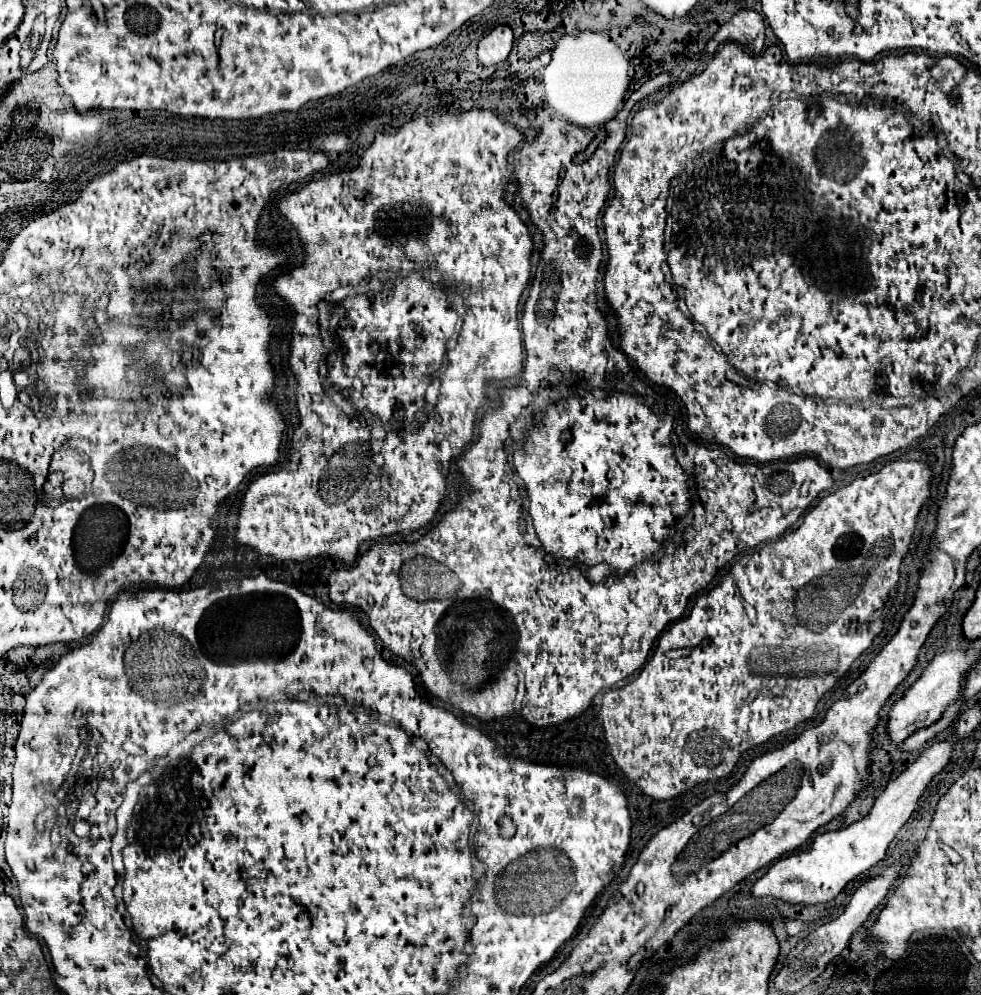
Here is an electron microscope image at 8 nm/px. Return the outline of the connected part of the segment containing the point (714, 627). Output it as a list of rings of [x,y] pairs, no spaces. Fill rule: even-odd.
[[[893,460],[885,464],[879,472],[873,472],[865,478],[853,480],[849,486],[831,492],[819,500],[815,508],[811,508],[801,526],[789,532],[787,536],[767,542],[759,546],[757,550],[745,554],[741,560],[733,564],[733,570],[721,580],[719,586],[709,590],[707,594],[699,596],[693,610],[679,618],[659,640],[653,656],[643,666],[637,678],[625,684],[623,688],[608,689],[597,693],[593,699],[593,705],[599,710],[599,719],[603,720],[607,744],[611,748],[611,754],[617,762],[617,766],[625,772],[627,778],[631,778],[647,796],[655,800],[671,800],[685,790],[697,786],[705,780],[719,780],[731,774],[735,768],[739,756],[769,740],[775,734],[781,734],[789,728],[793,728],[797,722],[807,720],[813,716],[815,706],[819,698],[835,686],[835,682],[851,668],[853,660],[859,658],[873,638],[883,628],[883,604],[889,600],[889,590],[897,590],[899,582],[899,564],[903,556],[909,550],[911,534],[917,524],[917,514],[923,506],[923,502],[929,498],[929,482],[931,482],[931,470],[923,462],[905,462],[905,460]]]

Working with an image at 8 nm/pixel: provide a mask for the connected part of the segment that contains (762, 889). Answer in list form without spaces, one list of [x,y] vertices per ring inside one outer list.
[[[947,738],[923,750],[917,762],[913,762],[903,774],[899,774],[885,786],[885,790],[877,796],[871,812],[863,820],[857,820],[855,824],[841,830],[817,834],[803,850],[797,850],[773,862],[767,874],[753,884],[751,896],[777,898],[795,906],[813,906],[833,900],[853,878],[885,858],[889,842],[917,808],[917,798],[923,794],[925,786],[929,786],[931,778],[947,766],[953,744],[955,740]]]

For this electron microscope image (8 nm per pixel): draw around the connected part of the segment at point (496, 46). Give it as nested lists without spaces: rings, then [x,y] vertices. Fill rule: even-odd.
[[[501,24],[495,30],[491,30],[491,34],[481,38],[479,62],[483,66],[495,66],[509,56],[511,46],[513,46],[513,32],[507,24]]]

